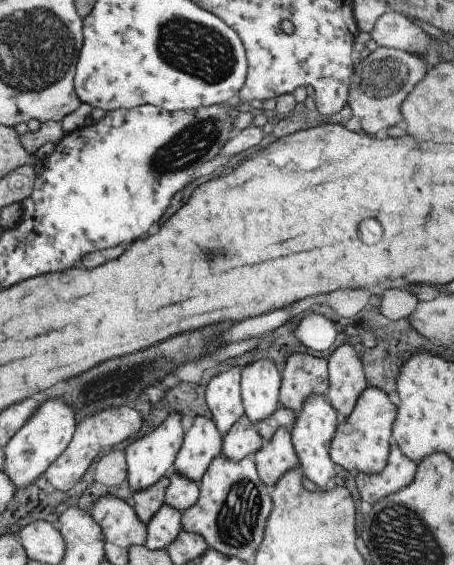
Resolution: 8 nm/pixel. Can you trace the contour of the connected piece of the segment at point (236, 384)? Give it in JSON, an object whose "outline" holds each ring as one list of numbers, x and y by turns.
{"outline":[[231,366,223,373,213,374,204,386,204,399,211,412,211,419,223,436,244,413,240,396,240,368]]}

